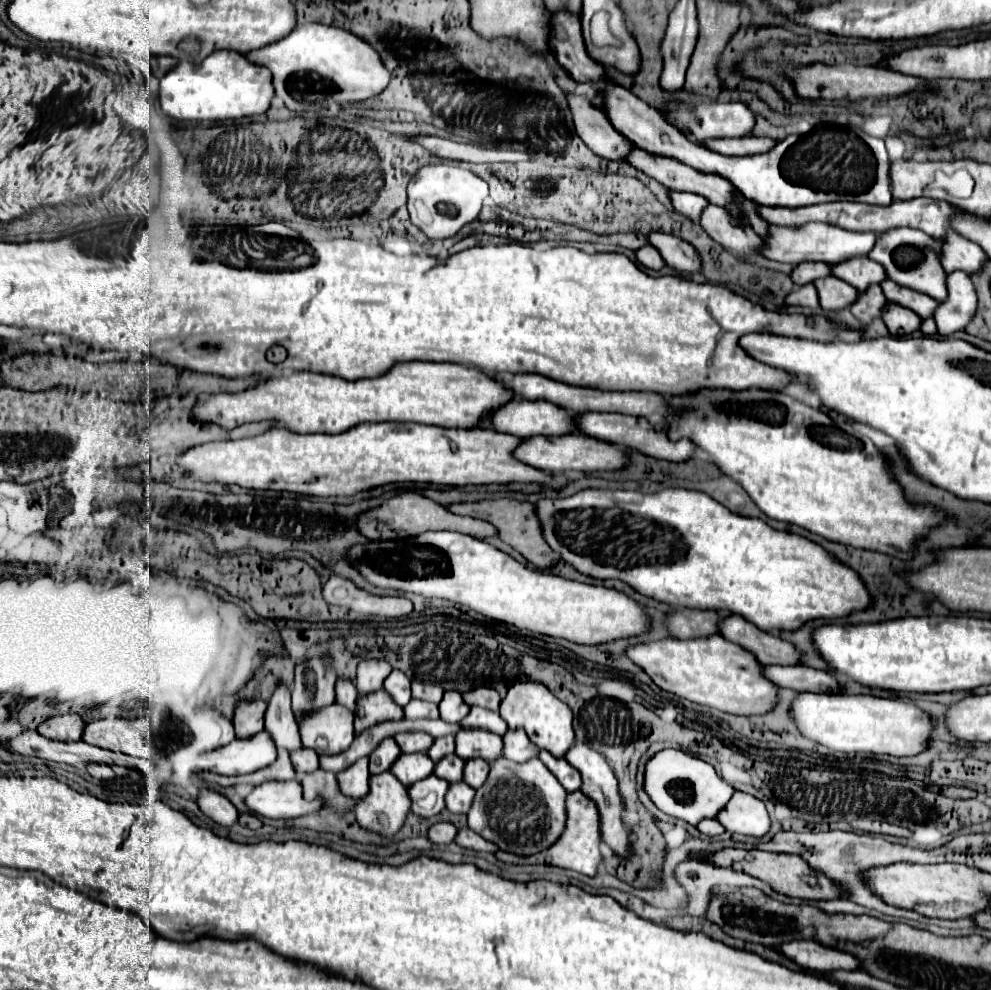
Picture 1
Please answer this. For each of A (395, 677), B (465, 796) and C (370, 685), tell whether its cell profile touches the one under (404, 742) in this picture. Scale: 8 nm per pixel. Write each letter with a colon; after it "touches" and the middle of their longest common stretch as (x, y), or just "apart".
A: apart
B: apart
C: apart

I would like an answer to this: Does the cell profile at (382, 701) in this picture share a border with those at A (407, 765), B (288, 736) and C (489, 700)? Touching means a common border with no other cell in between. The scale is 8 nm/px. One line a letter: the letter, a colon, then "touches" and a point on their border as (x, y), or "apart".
A: apart
B: apart
C: apart

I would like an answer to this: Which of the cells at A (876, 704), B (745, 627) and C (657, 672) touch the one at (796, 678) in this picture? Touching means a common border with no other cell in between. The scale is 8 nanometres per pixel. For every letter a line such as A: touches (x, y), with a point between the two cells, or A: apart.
A: touches (816, 692)
B: touches (780, 664)
C: touches (766, 678)

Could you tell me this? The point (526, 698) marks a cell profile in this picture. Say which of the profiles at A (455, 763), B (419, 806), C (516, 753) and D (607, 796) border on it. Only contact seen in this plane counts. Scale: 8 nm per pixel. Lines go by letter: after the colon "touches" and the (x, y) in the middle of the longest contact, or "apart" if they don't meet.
A: apart
B: apart
C: touches (527, 736)
D: touches (569, 749)

